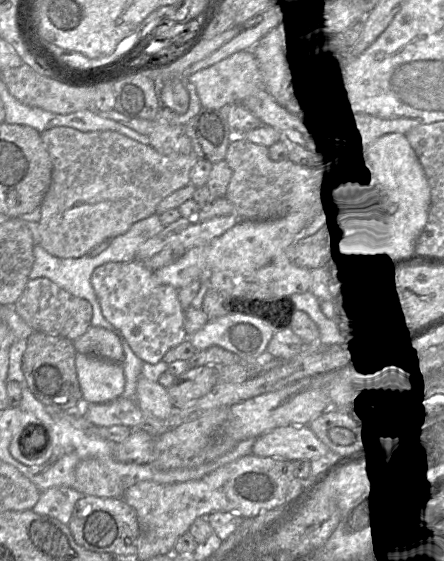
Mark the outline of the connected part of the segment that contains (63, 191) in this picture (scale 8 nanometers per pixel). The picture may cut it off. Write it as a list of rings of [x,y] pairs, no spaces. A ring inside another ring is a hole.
[[[54,127],[42,132],[41,138],[52,160],[53,171],[51,185],[40,205],[39,245],[50,255],[58,258],[83,257],[104,240],[125,234],[133,224],[155,214],[157,206],[163,199],[191,183],[190,171],[199,159],[194,152],[188,155],[163,155],[151,145],[144,145],[115,131],[81,132],[70,127]]]

